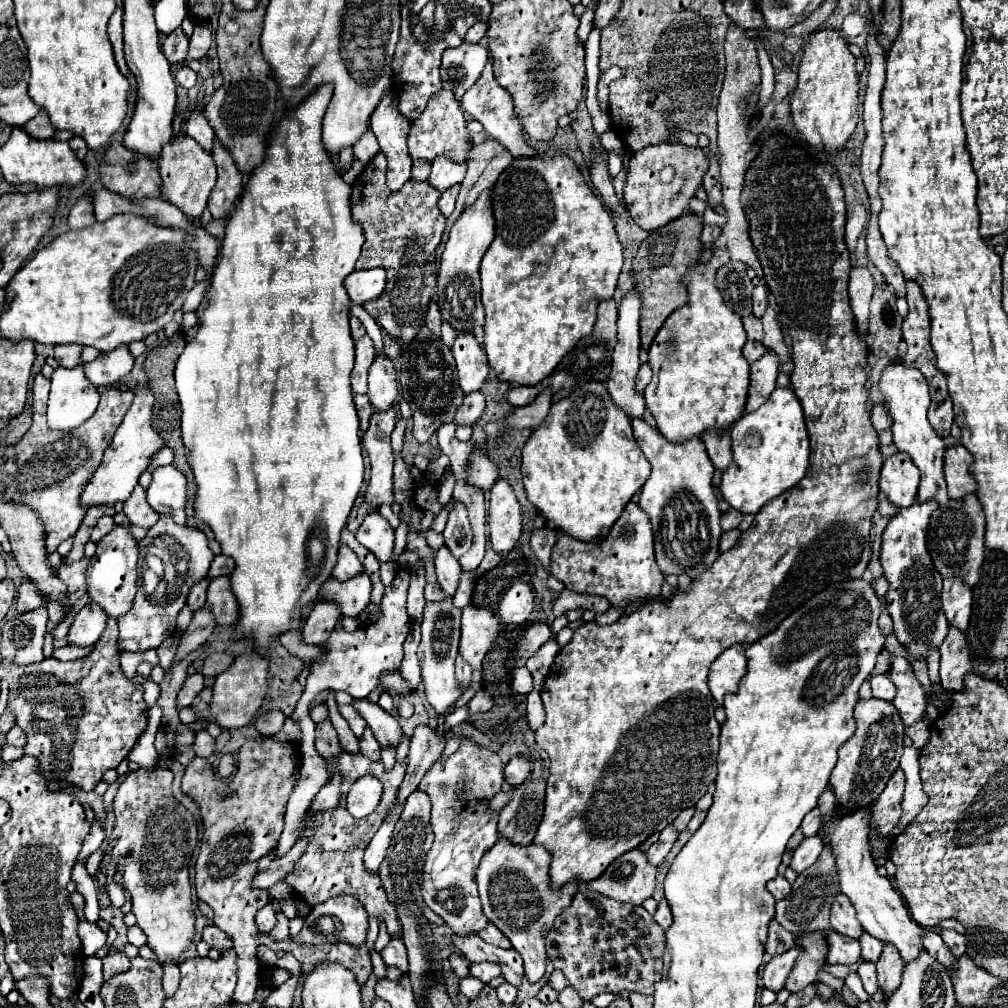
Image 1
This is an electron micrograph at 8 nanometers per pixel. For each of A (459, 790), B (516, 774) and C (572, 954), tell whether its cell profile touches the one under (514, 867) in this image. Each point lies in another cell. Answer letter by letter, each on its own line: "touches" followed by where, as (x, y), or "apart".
A: touches (477, 882)
B: apart
C: touches (554, 921)

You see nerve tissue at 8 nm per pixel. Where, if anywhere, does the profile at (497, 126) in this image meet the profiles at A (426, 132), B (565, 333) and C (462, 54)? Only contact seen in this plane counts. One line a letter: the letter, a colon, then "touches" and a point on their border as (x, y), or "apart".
A: touches (460, 107)
B: touches (526, 157)
C: touches (476, 81)

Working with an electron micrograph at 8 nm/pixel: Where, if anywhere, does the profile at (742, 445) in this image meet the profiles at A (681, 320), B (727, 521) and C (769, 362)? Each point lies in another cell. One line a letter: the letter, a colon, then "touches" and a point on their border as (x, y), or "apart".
A: touches (737, 420)
B: touches (737, 510)
C: touches (762, 403)

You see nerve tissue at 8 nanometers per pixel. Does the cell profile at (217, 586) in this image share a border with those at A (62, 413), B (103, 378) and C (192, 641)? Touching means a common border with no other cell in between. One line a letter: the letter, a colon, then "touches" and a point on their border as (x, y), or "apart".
A: apart
B: apart
C: touches (212, 613)

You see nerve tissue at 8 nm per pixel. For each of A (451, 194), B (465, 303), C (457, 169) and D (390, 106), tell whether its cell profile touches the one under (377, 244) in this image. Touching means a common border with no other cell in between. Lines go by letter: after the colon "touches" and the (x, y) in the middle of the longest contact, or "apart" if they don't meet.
A: touches (438, 207)
B: touches (437, 281)
C: touches (434, 186)
D: touches (385, 175)

